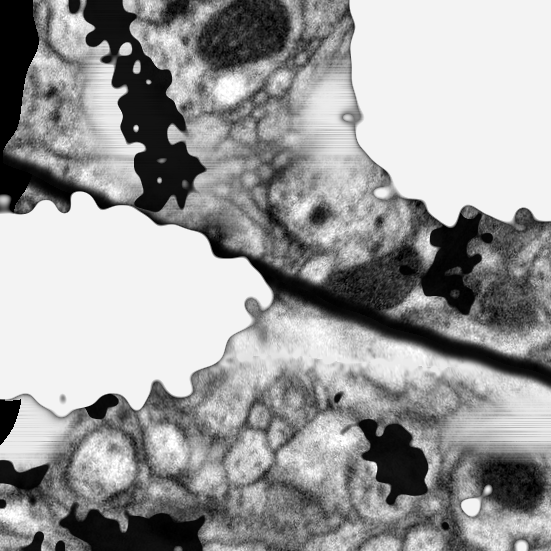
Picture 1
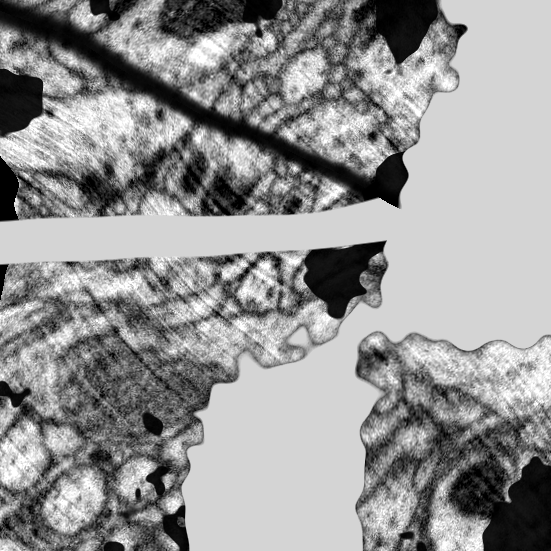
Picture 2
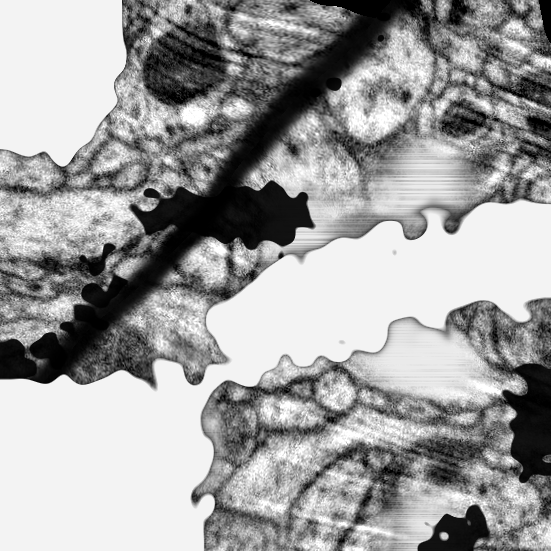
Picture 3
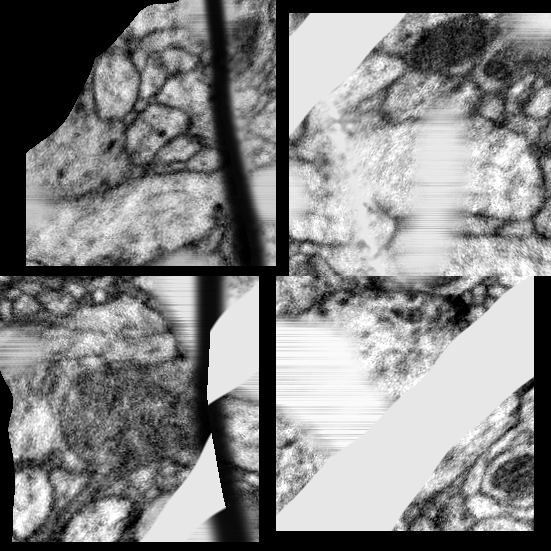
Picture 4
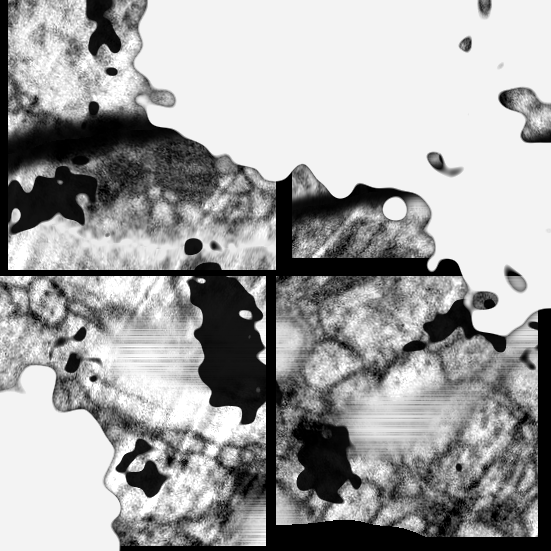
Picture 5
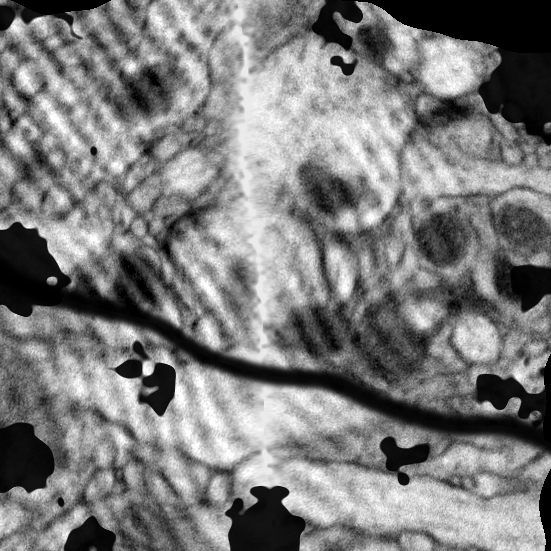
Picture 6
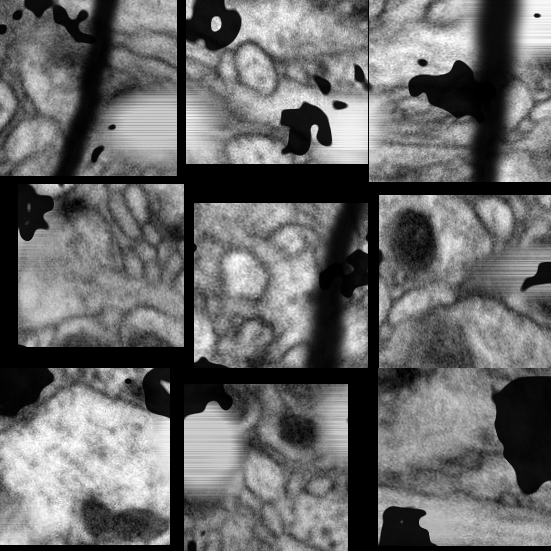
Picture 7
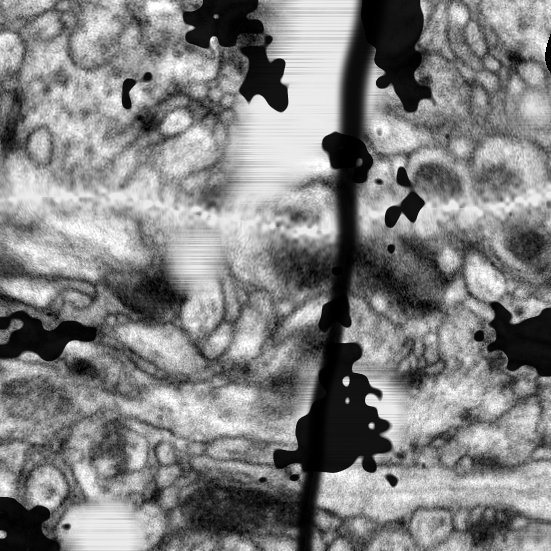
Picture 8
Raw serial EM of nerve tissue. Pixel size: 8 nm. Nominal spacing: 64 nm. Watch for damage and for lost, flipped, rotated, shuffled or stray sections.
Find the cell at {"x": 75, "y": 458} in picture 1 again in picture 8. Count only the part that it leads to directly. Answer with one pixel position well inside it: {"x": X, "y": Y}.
{"x": 45, "y": 487}

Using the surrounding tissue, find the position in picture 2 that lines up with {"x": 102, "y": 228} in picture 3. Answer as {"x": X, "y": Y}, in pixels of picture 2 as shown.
{"x": 122, "y": 142}

